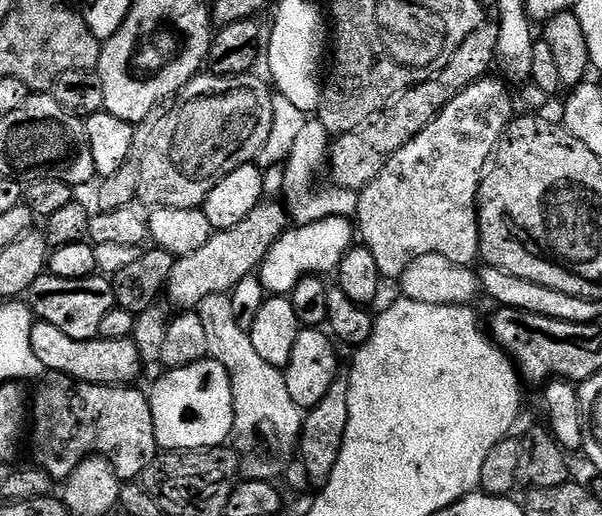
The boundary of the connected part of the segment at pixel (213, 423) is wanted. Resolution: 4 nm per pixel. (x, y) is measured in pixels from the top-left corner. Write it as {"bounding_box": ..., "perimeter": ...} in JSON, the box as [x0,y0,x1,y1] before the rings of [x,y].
{"bounding_box":[148,358,233,452],"perimeter":[[[206,358],[191,366],[171,368],[162,373],[153,384],[153,392],[148,393],[158,449],[170,452],[196,452],[198,448],[222,447],[233,434],[233,391],[231,378],[224,366]]]}

